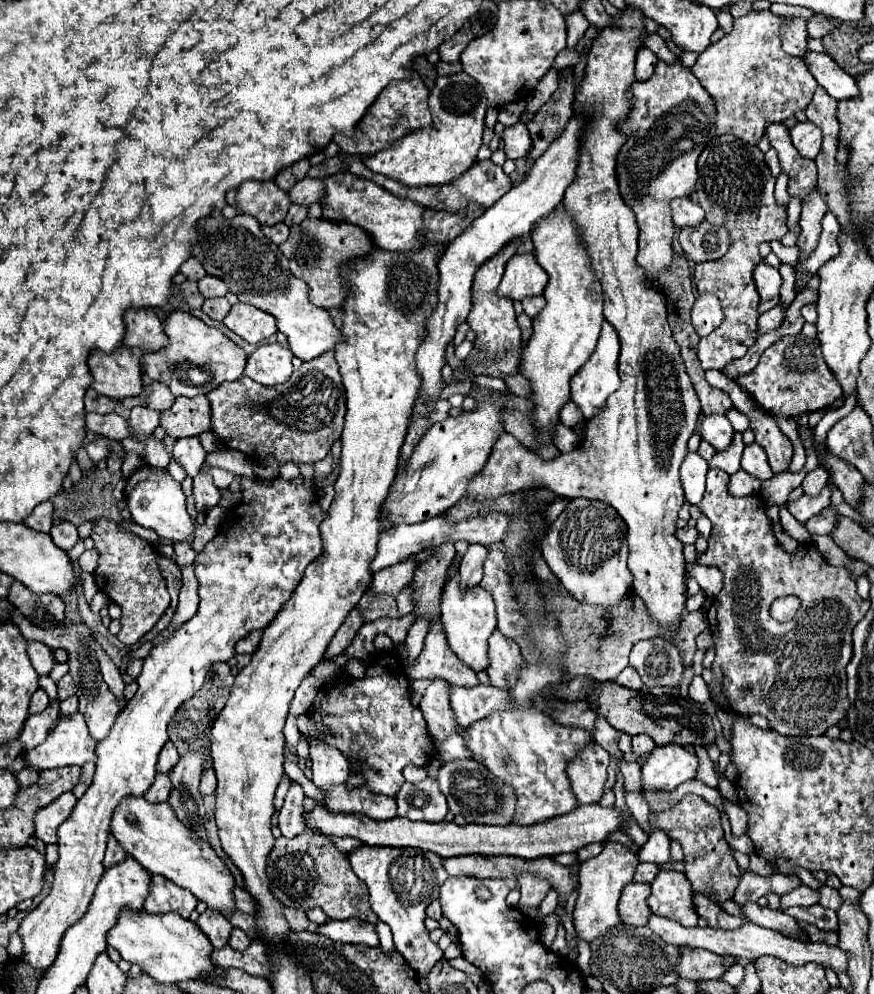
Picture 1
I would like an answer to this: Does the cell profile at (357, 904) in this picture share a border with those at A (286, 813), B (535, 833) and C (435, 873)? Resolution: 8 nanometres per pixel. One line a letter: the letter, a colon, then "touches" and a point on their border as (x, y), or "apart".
A: touches (300, 833)
B: touches (325, 835)
C: touches (366, 887)

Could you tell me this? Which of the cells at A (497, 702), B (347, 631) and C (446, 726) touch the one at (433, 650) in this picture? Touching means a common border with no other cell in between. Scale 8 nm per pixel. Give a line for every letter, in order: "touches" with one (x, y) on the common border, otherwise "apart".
A: touches (465, 687)
B: apart
C: touches (443, 679)

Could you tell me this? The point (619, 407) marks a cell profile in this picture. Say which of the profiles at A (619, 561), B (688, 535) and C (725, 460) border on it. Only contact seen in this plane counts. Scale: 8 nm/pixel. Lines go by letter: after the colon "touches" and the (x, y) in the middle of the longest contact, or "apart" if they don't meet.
A: touches (626, 532)
B: touches (678, 538)
C: apart

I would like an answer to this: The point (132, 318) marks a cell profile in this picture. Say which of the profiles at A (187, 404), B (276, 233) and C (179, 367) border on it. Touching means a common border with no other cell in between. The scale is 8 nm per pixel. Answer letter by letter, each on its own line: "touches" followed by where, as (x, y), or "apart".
A: apart
B: apart
C: touches (168, 340)

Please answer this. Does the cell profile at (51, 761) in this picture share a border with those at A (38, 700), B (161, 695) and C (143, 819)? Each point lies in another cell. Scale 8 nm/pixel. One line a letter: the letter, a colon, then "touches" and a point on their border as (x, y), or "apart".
A: apart
B: touches (95, 753)
C: apart

